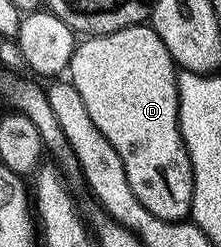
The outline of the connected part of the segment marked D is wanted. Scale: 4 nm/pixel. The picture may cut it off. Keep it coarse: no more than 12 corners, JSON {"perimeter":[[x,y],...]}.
{"perimeter":[[150,25],[87,36],[69,80],[133,194],[191,213],[177,67]]}

